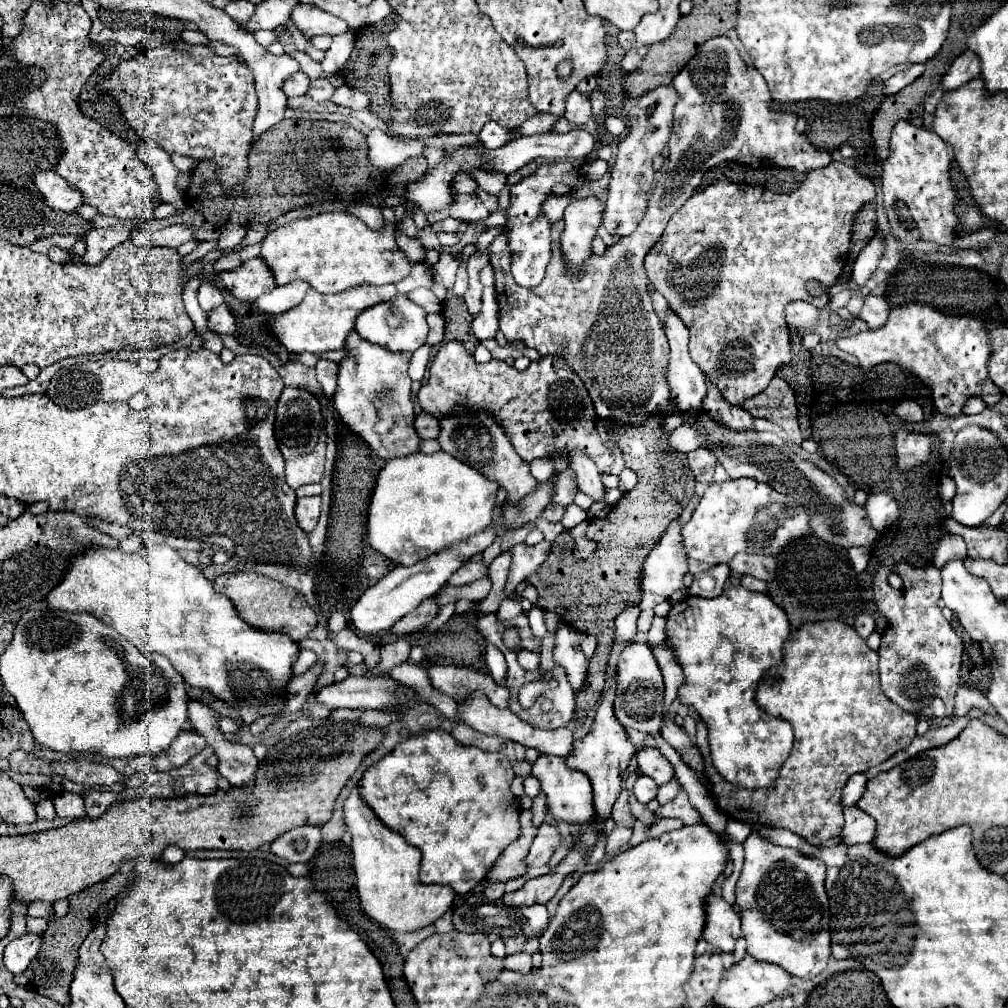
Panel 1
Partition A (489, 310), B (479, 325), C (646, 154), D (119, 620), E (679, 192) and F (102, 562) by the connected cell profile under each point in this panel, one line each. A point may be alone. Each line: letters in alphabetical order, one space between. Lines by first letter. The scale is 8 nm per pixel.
A B
C
D F
E

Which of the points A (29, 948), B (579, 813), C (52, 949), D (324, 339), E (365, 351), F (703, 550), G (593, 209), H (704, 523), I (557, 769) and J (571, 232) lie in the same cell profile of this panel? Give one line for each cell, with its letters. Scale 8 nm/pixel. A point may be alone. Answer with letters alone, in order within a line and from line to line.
A
B I
C
D
E
F H
G J

